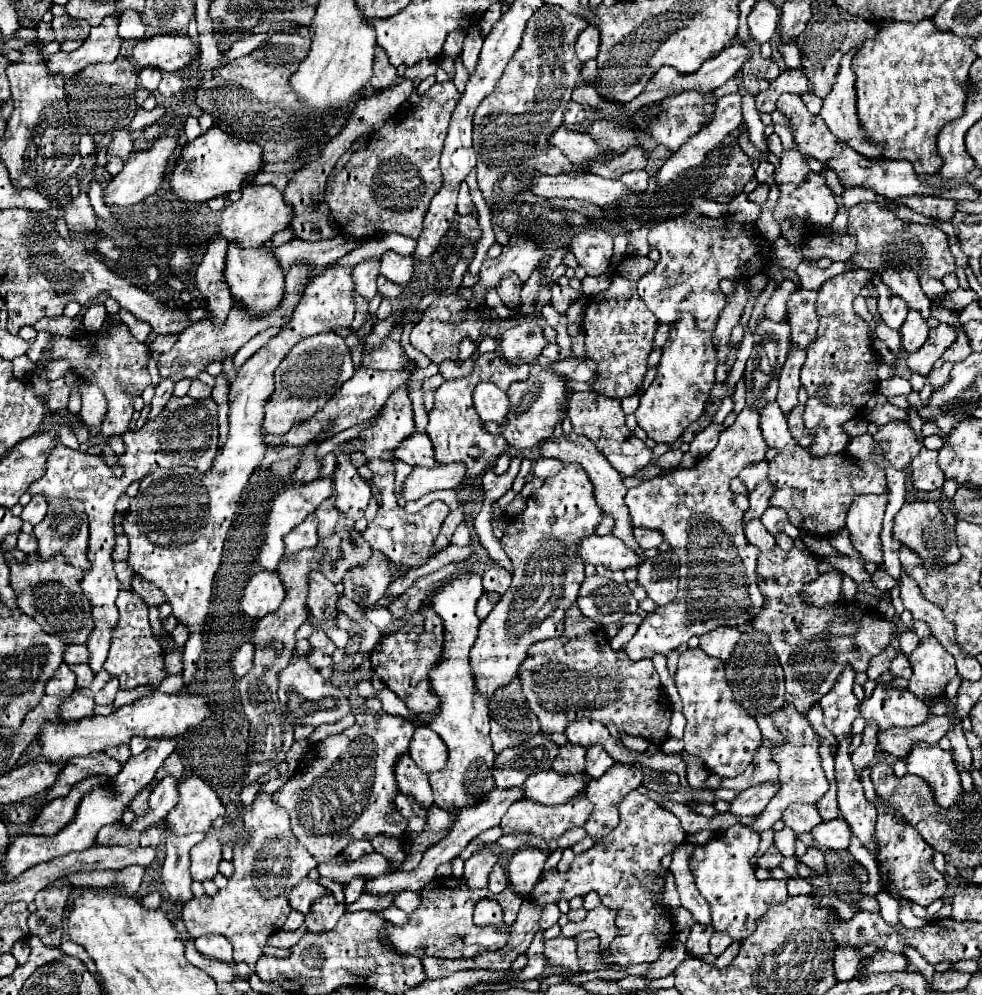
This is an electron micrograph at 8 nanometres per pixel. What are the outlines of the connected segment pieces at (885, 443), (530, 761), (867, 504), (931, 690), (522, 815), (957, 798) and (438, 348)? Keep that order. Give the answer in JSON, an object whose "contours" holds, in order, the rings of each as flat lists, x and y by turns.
{"contours":[[[891,421,883,425,875,433,875,439,895,469,905,469,923,449,923,441,917,437,909,421]],[[537,733,535,739,501,751,495,759,495,785,515,787,515,783,525,781,529,773,549,771,553,759,559,753,559,745]],[[887,491,881,495,861,495,853,499,853,505,849,505,847,511,847,529,855,549,865,561,871,561,875,565,879,565,883,559,879,533,887,501]],[[929,637,929,639,921,641,919,647,909,655,909,663,911,663,911,669,913,669,913,675,909,679,907,691,911,691,923,703,929,703,933,697,939,697,943,693,945,685,957,675,953,655,947,653,945,649,941,649,941,645,937,643,935,637]],[[515,801,501,819,503,835,533,835,545,841,559,839,567,829,581,827,589,819,589,801,563,803,557,807,533,805,531,801]],[[917,745,905,763,911,775,921,777,931,787,937,807,951,809,961,803,963,789,951,761,951,751,943,751,939,745]],[[455,293,447,295,447,297,439,297,437,301,433,301,425,311,421,321,413,327,411,331,411,345,421,349,431,363,441,363,445,359,453,359,457,361,457,347,461,343,461,339,471,337,471,339,479,339,481,337,481,315,473,313,473,317,465,317,465,313,461,315,461,309,465,311,467,301,459,299]]]}

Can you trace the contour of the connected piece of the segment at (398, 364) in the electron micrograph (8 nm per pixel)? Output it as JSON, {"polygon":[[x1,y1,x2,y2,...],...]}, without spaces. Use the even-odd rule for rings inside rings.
{"polygon":[[397,325,391,337,387,337,381,343,381,347,375,349,375,353,369,353,369,359,363,359,361,363,369,365,371,369,381,369,381,371,383,369,405,369,409,363,413,363,401,345,401,327]]}

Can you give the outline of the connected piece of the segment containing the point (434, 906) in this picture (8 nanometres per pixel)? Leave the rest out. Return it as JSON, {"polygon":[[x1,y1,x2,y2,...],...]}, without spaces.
{"polygon":[[435,877,421,891,421,905,417,907,415,913,409,915,409,923,405,927,395,927,393,923,387,921,387,927,383,933,385,941,391,941,399,953,415,955,415,957,431,955,431,957,441,957,441,959,469,959,469,957,481,955,483,951,499,951,507,945,509,931,499,931,495,927,477,927,473,925,473,919,471,919,475,901,483,897,491,897,503,907,505,923,507,927,511,927,523,899,519,893,513,893,513,889,505,889,497,895,493,895,487,889,469,893,463,887,463,879]]}

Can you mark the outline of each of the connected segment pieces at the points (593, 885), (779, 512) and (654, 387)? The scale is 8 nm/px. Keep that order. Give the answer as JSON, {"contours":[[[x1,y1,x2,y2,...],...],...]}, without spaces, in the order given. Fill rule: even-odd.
{"contours":[[[631,791,621,797,619,825,605,837,605,843,599,841,589,851,577,855,567,873,545,871,531,897,539,905,547,905,557,903,559,899,569,901,575,896,584,896,584,891,597,891,605,907,619,911,619,935,611,943,611,953,603,955,603,961,625,967,653,963,673,940,667,933,674,932,673,923,663,913,661,898,665,883,661,881,661,873,665,871,661,869,661,859,669,855,683,841,683,837,685,831,671,811,663,809,657,801,641,795,639,791],[653,877,657,877,658,883,654,883]],[[767,509,763,515,761,515,761,521,763,525,767,527,769,533,777,535,777,533,785,533,789,535,791,539,797,539,799,537,799,529,789,523,787,513,783,509]],[[679,313,679,321,671,323,669,327,669,339,661,349,657,375,641,395,641,403,635,411,639,427,645,429,645,433,657,443,673,443,683,433,683,429,703,415,709,389,715,383,717,367,717,347,713,345,713,333,701,331,691,313]]]}

